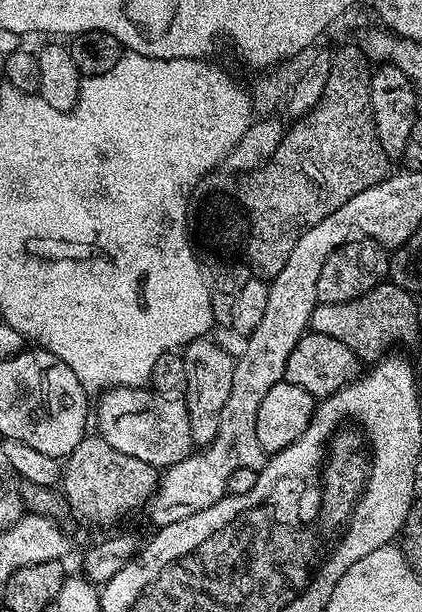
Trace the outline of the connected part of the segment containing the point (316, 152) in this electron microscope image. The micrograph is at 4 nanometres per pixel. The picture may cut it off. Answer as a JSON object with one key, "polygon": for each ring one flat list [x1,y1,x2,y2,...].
{"polygon":[[356,43,339,49,335,54,332,53,329,61,329,73,327,74,327,86,323,86,323,94,321,95,320,102,305,116,292,121,293,129,291,129,290,132,288,129,288,131,282,135,275,154,271,154,271,158,266,164,262,164,261,167,256,168,255,171,248,173,248,175,240,181,242,184,239,200,243,205,244,211,247,213,247,224,251,229,251,235,247,240,247,248,249,244,247,268,256,279,271,282,279,274,279,270,283,270,283,266,287,266,287,258,291,258,291,250,295,250,297,240,308,228,315,226,319,222,323,222,323,218,327,218,327,214,335,214,335,210,339,210,339,206,351,202,351,198,355,198,355,194,363,194,363,190,371,190,371,186,383,182,385,177,390,175,391,168,389,168,389,164,391,164,391,158,383,150,383,146,379,146,379,134,375,134,375,118,371,110,371,90,369,89,370,75,371,61,361,53,360,47,358,47]]}

